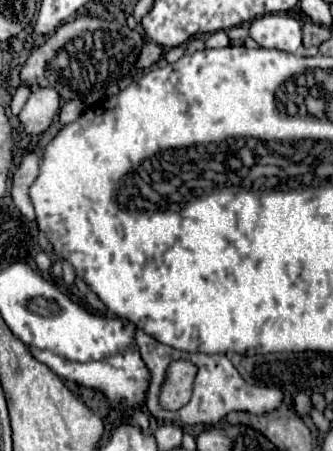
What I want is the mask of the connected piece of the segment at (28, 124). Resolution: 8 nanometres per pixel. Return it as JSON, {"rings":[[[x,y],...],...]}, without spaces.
{"rings":[[[37,89],[27,99],[25,107],[19,113],[19,121],[23,123],[29,135],[39,135],[55,121],[59,113],[59,97],[55,89]]]}

